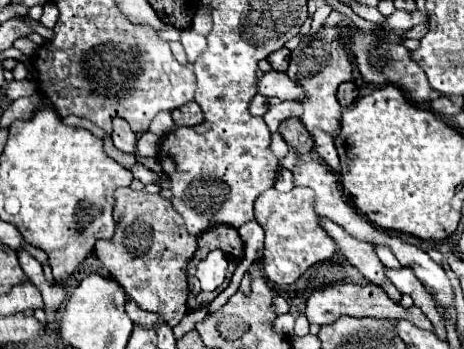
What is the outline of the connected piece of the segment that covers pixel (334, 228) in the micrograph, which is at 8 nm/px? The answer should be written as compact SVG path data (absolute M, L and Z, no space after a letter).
M319 217L319 223L329 233L329 237L333 237L333 241L339 247L339 253L351 265L355 265L371 283L375 283L381 289L385 289L385 293L393 301L399 301L401 299L401 293L397 291L397 287L393 287L393 283L389 281L389 277L383 273L383 263L375 255L371 243L365 243L365 241L359 241L359 239L351 237L343 227L339 227L337 223L333 223L327 217Z

